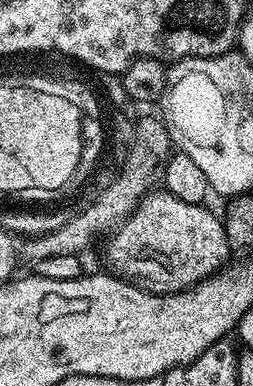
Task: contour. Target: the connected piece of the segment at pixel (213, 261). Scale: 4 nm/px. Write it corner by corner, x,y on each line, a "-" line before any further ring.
166,191
156,192
141,198
136,209
107,238
107,268
147,293
177,293
219,273
229,260
230,248
223,220
208,207
182,203

